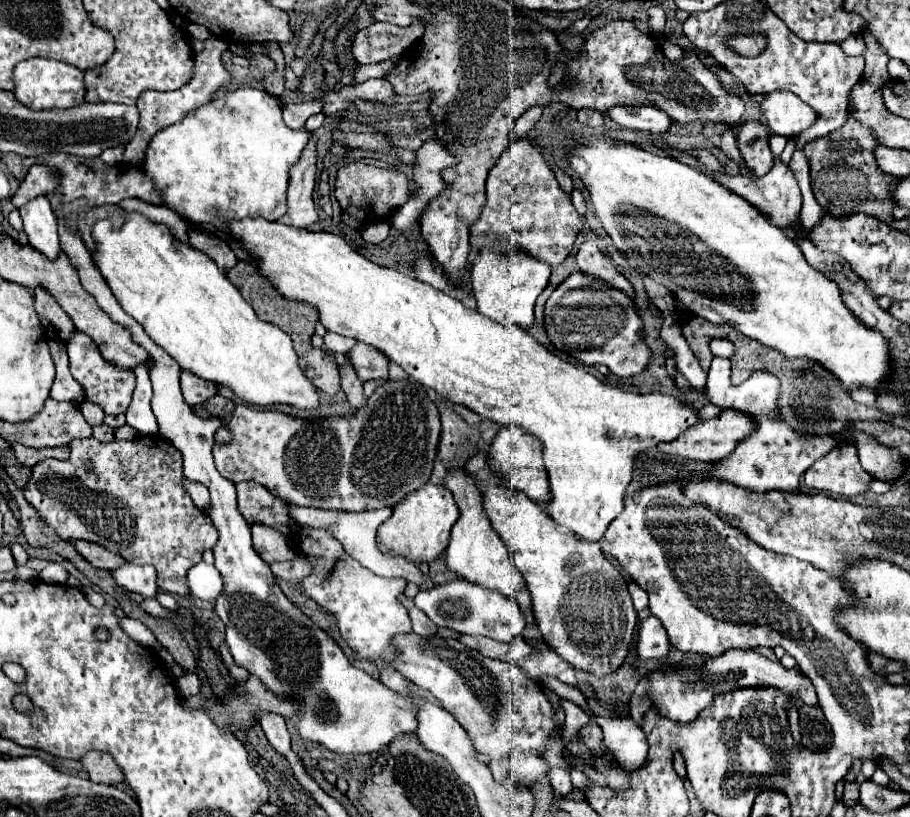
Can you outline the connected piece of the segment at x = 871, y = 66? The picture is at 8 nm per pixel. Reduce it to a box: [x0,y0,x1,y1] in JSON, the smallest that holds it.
[862,31,890,87]

